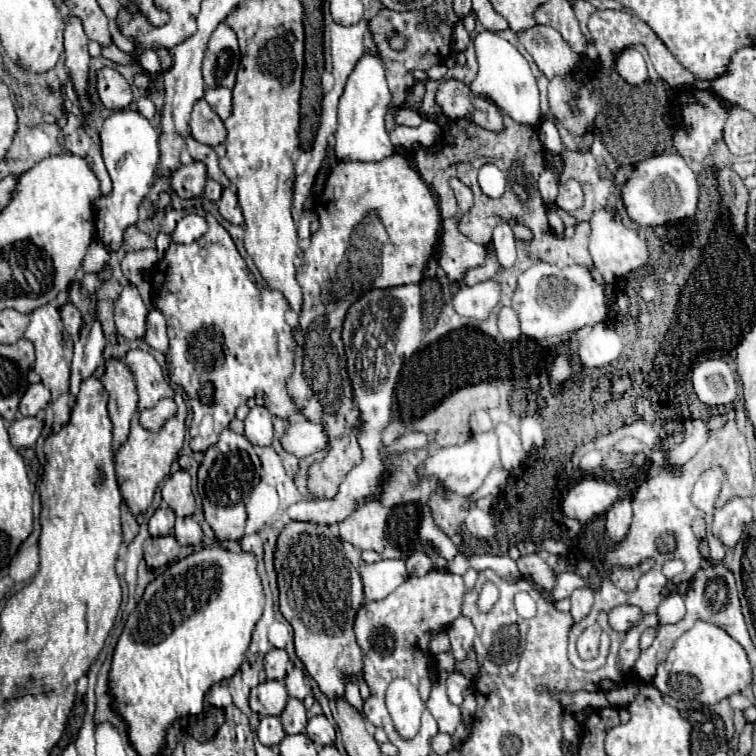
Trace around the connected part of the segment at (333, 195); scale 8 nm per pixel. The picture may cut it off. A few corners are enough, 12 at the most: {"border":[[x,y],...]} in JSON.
{"border":[[397,152],[339,162],[297,282],[287,392],[329,454],[333,498],[361,460],[341,342],[369,288],[419,284],[437,250],[431,188]]}

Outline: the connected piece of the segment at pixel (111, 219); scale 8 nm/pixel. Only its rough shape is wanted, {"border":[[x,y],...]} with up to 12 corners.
{"border":[[125,108],[105,118],[103,160],[113,192],[95,202],[109,252],[153,186],[159,134]]}

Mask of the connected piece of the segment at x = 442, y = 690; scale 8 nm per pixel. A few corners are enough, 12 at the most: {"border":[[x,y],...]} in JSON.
{"border":[[437,670],[427,708],[439,732],[453,734],[461,724],[459,706],[445,688],[447,670]]}

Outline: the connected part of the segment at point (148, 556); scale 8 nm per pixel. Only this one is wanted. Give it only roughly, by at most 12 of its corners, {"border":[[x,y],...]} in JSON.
{"border":[[173,534],[145,540],[149,568],[177,560],[179,544]]}

